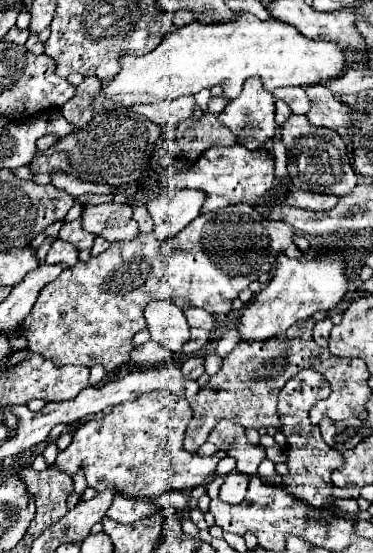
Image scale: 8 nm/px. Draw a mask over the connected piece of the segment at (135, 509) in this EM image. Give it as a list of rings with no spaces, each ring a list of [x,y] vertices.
[[[116,494],[110,508],[106,510],[106,516],[120,522],[120,524],[132,524],[158,508],[150,500],[136,500],[136,498],[126,498],[122,494]]]

